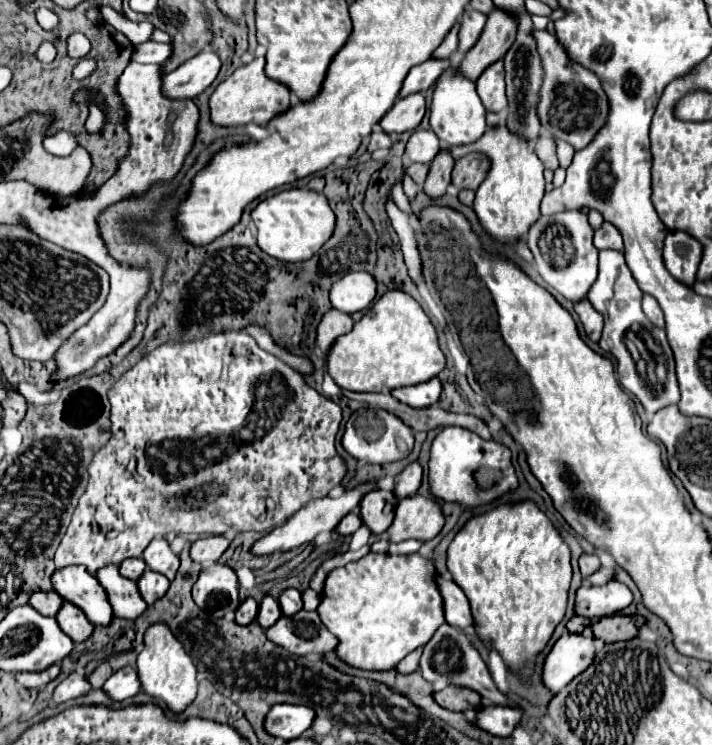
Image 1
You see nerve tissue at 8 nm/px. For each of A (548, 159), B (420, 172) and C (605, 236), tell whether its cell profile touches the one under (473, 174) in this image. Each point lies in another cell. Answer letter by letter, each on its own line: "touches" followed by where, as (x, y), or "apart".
A: apart
B: apart
C: apart

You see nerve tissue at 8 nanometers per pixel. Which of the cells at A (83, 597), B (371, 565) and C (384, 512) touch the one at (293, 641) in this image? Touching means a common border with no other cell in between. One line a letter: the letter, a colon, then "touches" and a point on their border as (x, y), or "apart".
A: apart
B: touches (327, 629)
C: apart

